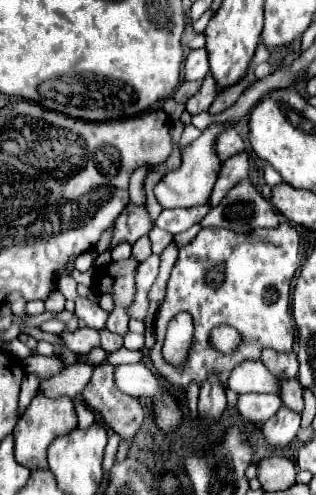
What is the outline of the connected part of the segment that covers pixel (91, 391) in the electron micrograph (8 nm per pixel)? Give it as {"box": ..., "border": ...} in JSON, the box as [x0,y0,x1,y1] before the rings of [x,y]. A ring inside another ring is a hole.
{"box":[82,364,142,440],"border":[[[112,364],[94,368],[92,380],[82,392],[82,400],[96,410],[102,416],[102,422],[118,432],[122,440],[130,440],[142,426],[142,404],[138,398],[132,398],[116,388]]]}

